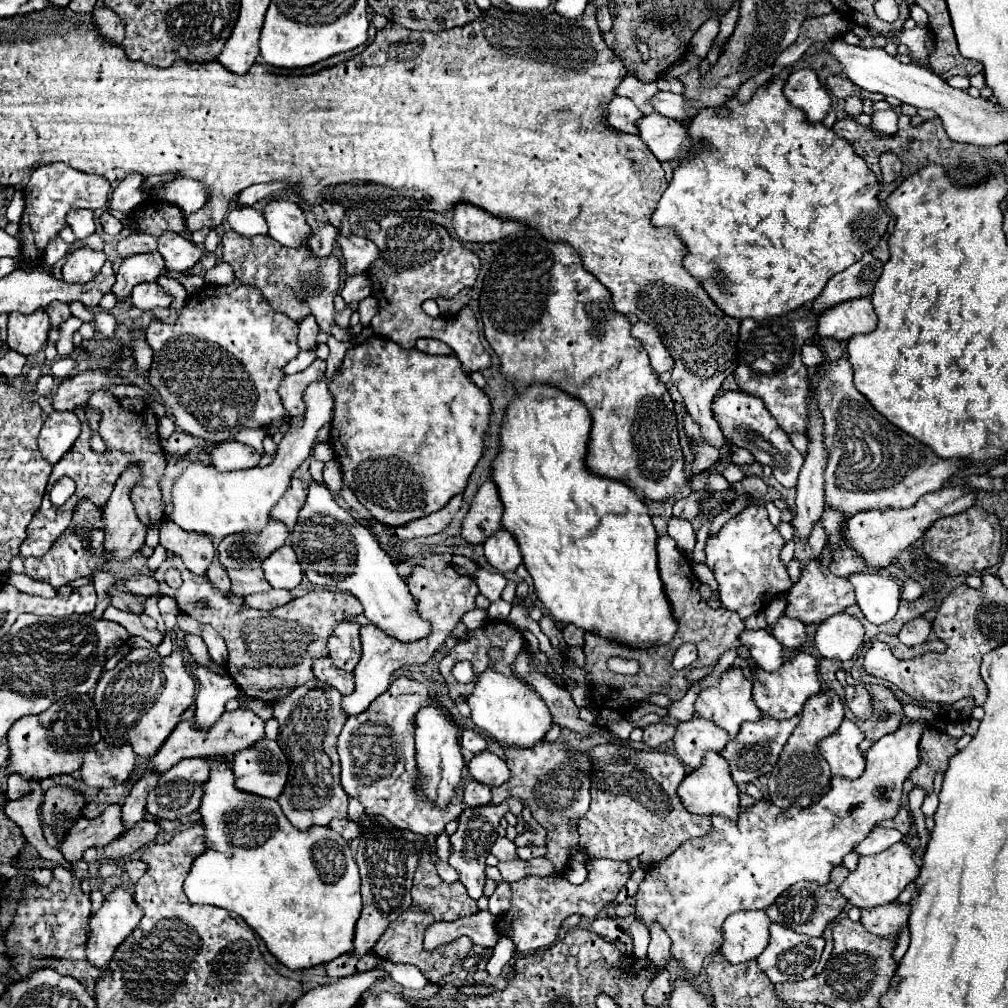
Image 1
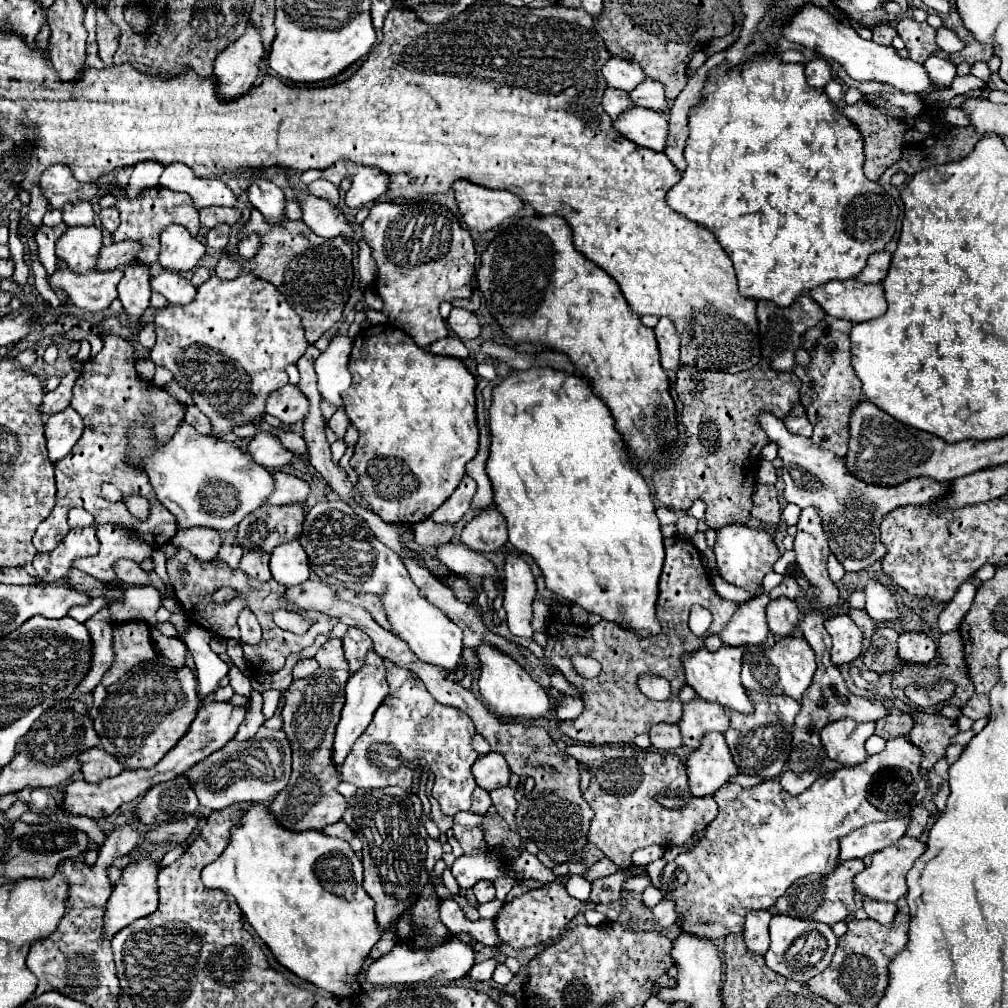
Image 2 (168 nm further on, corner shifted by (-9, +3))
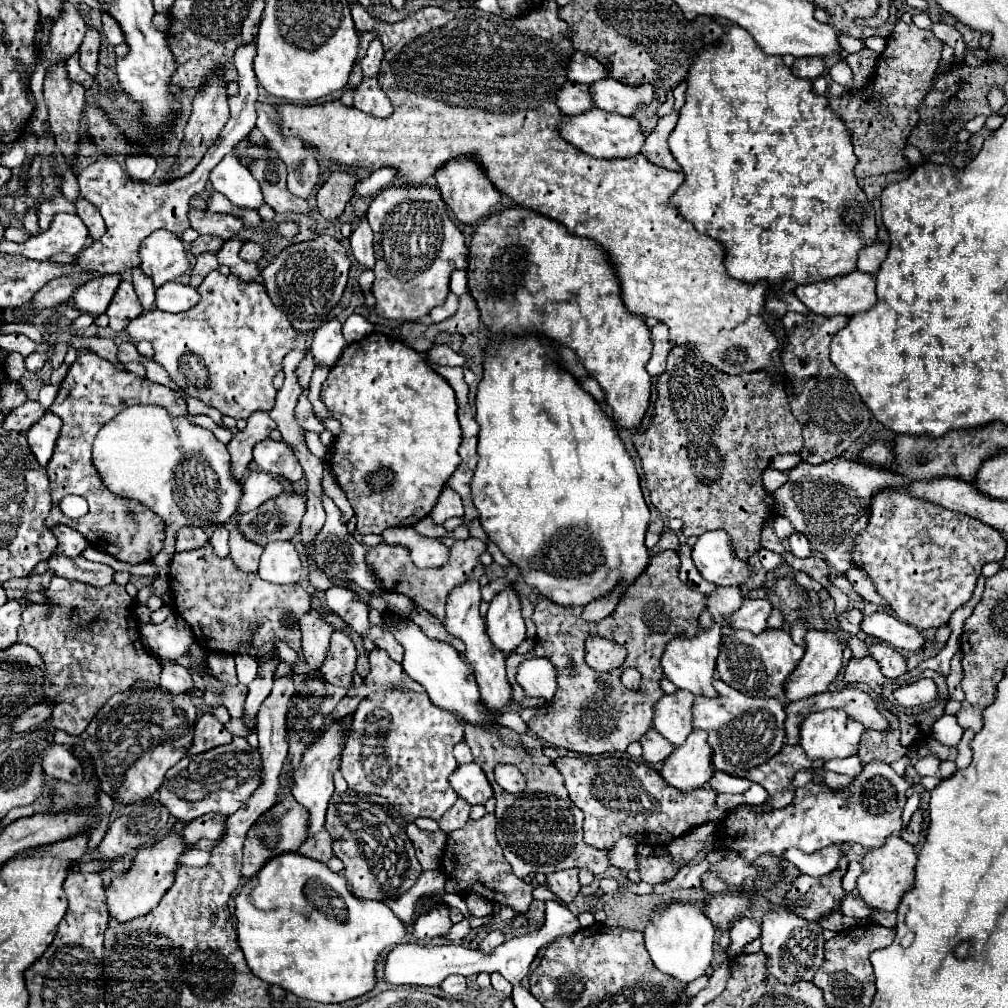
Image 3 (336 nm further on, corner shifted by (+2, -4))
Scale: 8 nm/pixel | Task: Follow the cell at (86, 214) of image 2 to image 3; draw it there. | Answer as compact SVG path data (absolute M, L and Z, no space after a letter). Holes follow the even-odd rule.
M57 191L51 197L43 197L41 199L41 203L37 207L39 229L45 231L57 213L75 213L75 205L71 201L67 201L61 191Z

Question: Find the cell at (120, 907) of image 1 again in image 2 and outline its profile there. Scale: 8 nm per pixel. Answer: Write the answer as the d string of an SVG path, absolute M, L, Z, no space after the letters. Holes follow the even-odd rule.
M138 860L126 866L122 878L116 882L110 900L106 904L106 914L104 914L104 938L112 940L116 936L116 932L120 932L122 928L126 928L128 924L132 924L134 920L152 914L158 908L158 886L156 886L156 874L158 874L158 864L152 860Z

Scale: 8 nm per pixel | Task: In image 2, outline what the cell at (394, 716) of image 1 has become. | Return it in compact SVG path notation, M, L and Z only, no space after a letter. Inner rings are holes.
M394 666L388 670L390 694L376 710L374 720L348 752L340 776L344 782L356 788L386 788L400 786L412 792L420 766L430 766L434 774L432 798L440 804L442 814L454 816L472 806L472 792L476 780L472 776L472 764L478 752L472 748L472 736L476 734L472 720L458 708L444 706L430 698L424 682L406 668Z

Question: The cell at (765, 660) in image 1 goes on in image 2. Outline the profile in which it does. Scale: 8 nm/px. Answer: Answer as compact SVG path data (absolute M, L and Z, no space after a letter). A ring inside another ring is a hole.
M760 594L744 604L740 604L734 618L726 624L720 638L726 646L746 646L746 644L766 644L768 642L768 622L766 622L766 604L770 602L768 594Z

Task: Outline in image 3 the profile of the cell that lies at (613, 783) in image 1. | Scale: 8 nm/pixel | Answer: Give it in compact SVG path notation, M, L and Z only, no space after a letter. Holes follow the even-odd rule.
M559 757L553 765L565 777L571 801L585 815L585 843L597 849L611 849L625 835L645 845L669 843L709 819L721 819L711 789L703 787L701 791L681 795L681 791L661 779L657 769L645 763L617 757Z

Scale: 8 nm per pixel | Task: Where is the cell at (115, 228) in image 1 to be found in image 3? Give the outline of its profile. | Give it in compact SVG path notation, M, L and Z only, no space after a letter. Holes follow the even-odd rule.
M79 197L79 199L75 201L75 207L77 207L77 215L79 215L81 221L87 225L91 239L93 239L93 241L101 239L101 235L105 233L105 223L103 223L101 213L97 211L97 207L93 207L85 197Z

